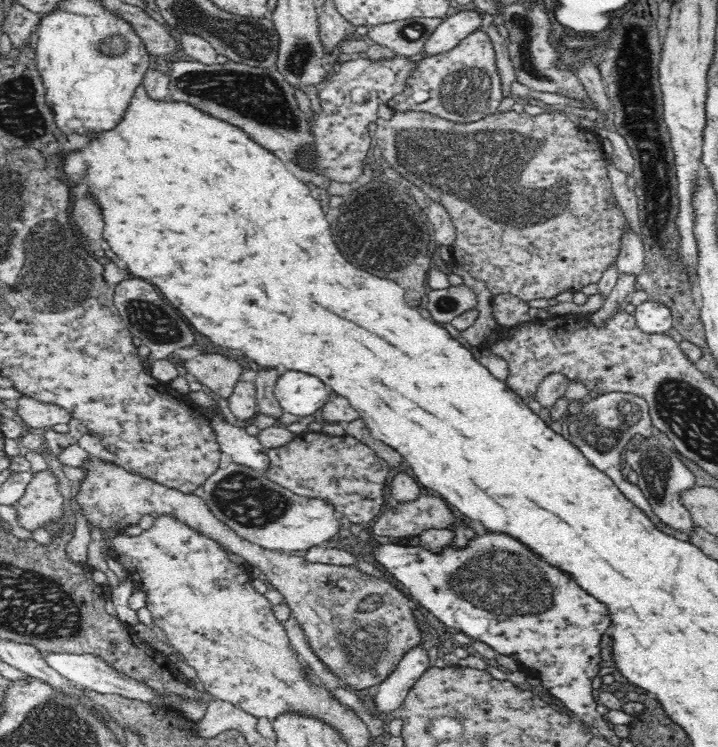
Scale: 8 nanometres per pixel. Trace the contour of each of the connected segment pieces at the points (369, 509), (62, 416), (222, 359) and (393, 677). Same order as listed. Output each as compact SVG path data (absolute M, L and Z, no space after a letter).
M322 431L295 434L285 446L270 449L270 461L272 472L266 475L268 479L301 498L324 501L334 513L358 525L380 514L383 487L392 467L355 436L331 436Z
M26 395L16 399L16 404L18 405L16 412L21 418L21 424L35 428L37 433L40 433L43 428L48 428L48 426L68 424L71 419L71 414L64 408L40 402Z
M200 353L185 362L188 372L196 376L203 385L206 384L214 394L228 400L240 382L244 368L242 360L233 360L230 356L219 353Z
M423 646L407 652L396 670L379 684L373 702L382 712L396 713L410 687L427 671L428 666L428 655L424 653Z

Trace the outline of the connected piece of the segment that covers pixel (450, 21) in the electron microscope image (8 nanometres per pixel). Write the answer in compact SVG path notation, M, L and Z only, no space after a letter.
M460 11L445 17L424 43L422 54L430 57L442 55L452 50L469 33L481 29L485 23L486 19L476 11Z

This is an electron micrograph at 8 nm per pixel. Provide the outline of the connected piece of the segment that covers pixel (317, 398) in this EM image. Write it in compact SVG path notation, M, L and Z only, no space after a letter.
M282 370L275 386L282 410L299 417L318 415L330 394L320 378L296 370Z

